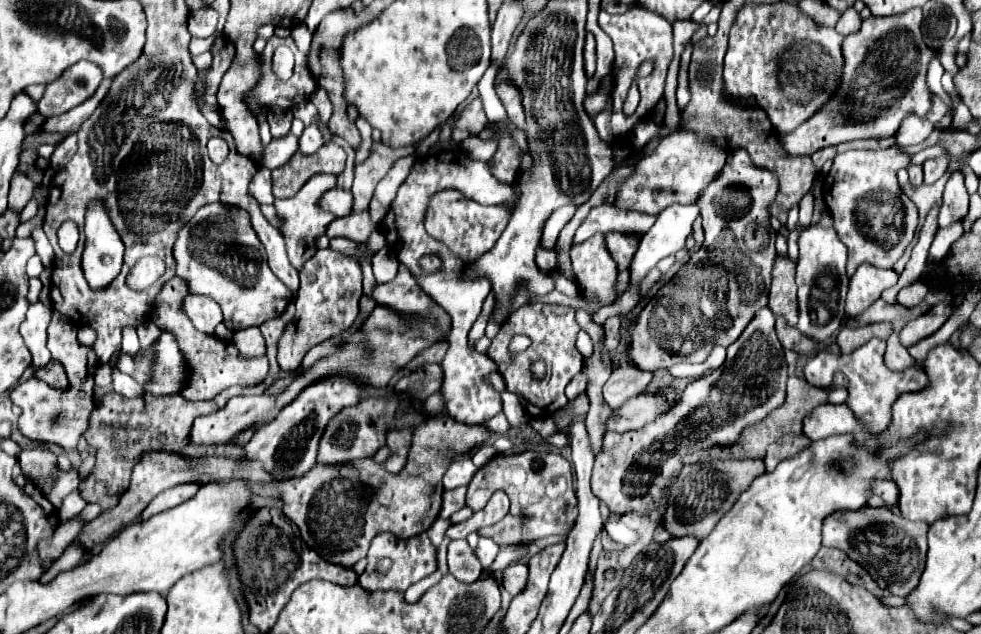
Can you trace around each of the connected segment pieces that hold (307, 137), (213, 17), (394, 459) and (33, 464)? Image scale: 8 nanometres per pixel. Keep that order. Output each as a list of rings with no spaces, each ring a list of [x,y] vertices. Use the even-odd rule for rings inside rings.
[[[311,123],[309,127],[305,127],[301,139],[299,139],[299,151],[303,153],[315,153],[317,149],[323,147],[323,133],[319,129],[317,123]]]
[[[211,7],[191,11],[189,15],[189,33],[193,37],[211,37],[217,27],[217,13]]]
[[[413,427],[405,429],[389,429],[387,431],[387,447],[391,451],[391,457],[383,463],[387,473],[399,473],[409,457],[409,447],[411,447],[411,437],[413,437]]]
[[[23,449],[18,459],[23,473],[29,479],[45,477],[51,471],[59,473],[59,469],[55,465],[55,453],[51,453],[47,449]]]

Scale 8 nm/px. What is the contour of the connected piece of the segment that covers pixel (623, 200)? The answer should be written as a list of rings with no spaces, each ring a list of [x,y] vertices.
[[[675,131],[673,135],[661,139],[659,145],[635,165],[633,175],[625,179],[617,193],[615,207],[659,215],[673,203],[697,203],[697,199],[703,195],[703,189],[713,181],[713,177],[719,177],[725,159],[727,151],[713,145],[711,137],[695,137],[687,131]]]

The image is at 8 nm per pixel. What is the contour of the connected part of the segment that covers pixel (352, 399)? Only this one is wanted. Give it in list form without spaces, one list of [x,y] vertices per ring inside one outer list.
[[[345,377],[323,379],[323,381],[309,385],[303,393],[299,393],[299,397],[291,405],[287,405],[279,413],[279,417],[275,417],[271,423],[265,423],[255,429],[251,441],[245,447],[247,459],[259,459],[267,467],[267,471],[273,473],[275,477],[289,479],[289,477],[305,475],[311,469],[311,465],[315,465],[315,461],[317,461],[319,439],[321,439],[327,423],[341,409],[357,405],[363,389],[365,389],[363,385],[349,381]]]

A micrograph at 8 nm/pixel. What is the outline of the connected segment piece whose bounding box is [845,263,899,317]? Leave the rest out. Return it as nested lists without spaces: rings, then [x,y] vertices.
[[[859,265],[859,269],[849,277],[849,293],[845,301],[845,313],[857,317],[869,305],[873,305],[881,293],[897,283],[899,275],[893,269],[875,269],[873,265]]]

